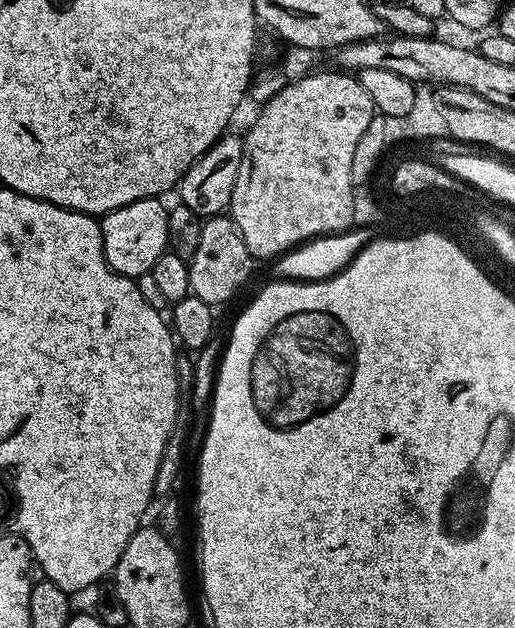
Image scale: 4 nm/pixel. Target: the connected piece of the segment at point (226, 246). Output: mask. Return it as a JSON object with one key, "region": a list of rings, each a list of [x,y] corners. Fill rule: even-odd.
{"region":[[[231,215],[209,216],[202,226],[202,238],[198,238],[198,250],[194,250],[188,261],[191,295],[202,298],[202,302],[219,306],[224,304],[244,283],[252,272],[252,251],[242,242],[242,234],[236,229]]]}

